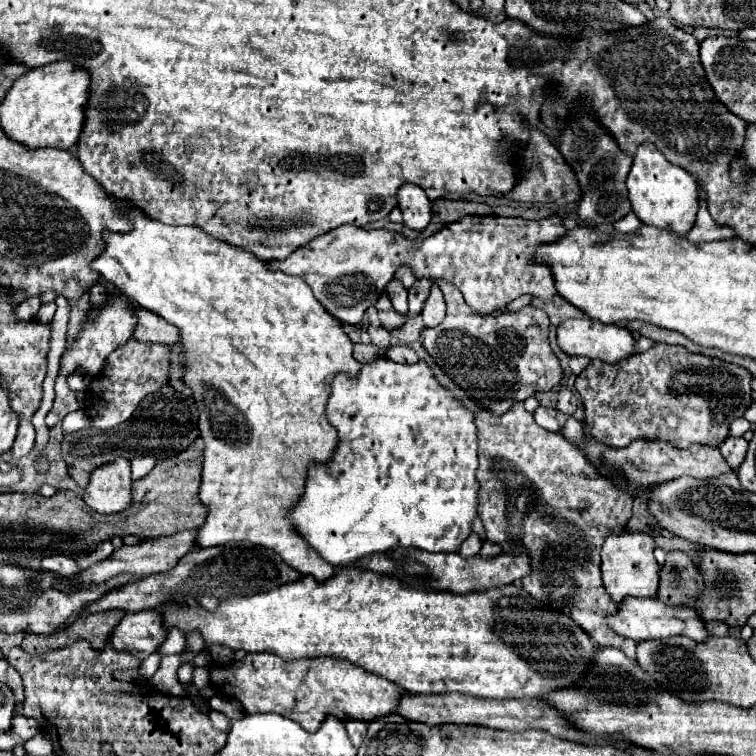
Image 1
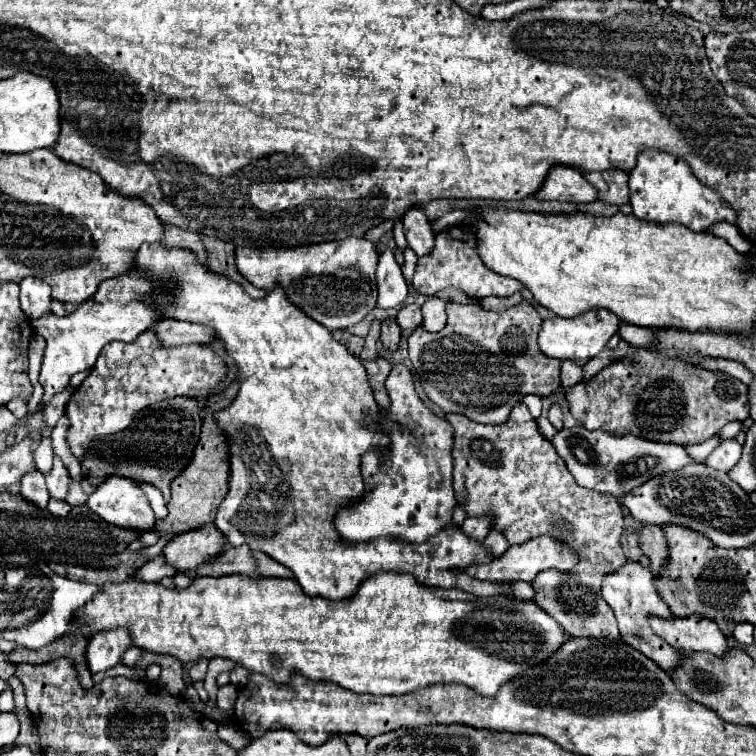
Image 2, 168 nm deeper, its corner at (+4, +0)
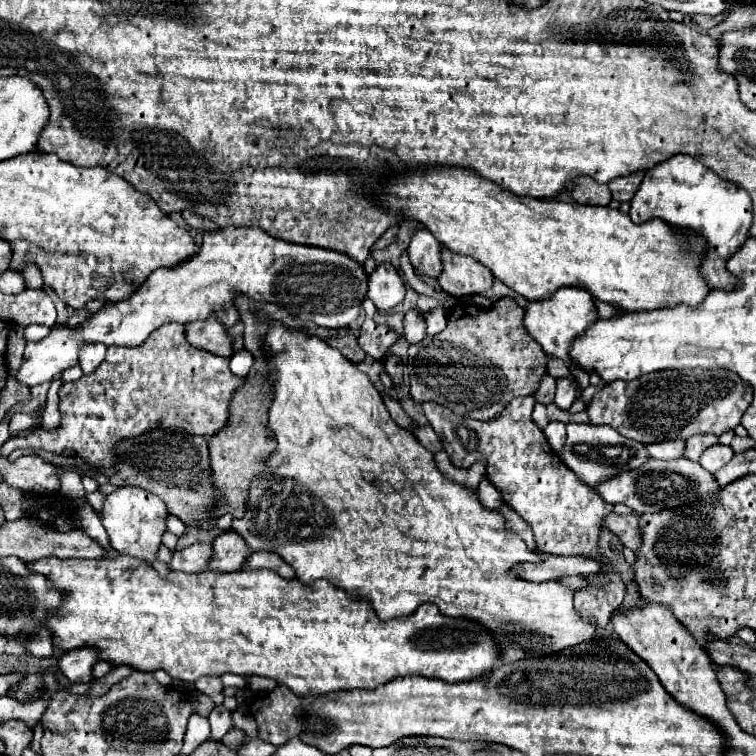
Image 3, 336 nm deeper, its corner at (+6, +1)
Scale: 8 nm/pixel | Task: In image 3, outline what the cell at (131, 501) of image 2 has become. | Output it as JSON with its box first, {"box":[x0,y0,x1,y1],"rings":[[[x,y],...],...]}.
{"box":[100,486,168,562],"rings":[[[120,486],[116,488],[112,494],[106,496],[102,510],[100,510],[100,518],[102,524],[110,536],[110,544],[120,552],[120,554],[128,554],[134,556],[138,560],[148,560],[154,562],[154,554],[162,542],[162,532],[166,530],[166,520],[168,512],[164,502],[150,494],[148,490],[136,488],[136,486]]]}

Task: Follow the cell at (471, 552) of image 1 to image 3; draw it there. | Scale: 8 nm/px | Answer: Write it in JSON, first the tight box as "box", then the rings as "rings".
{"box":[478,480,504,510],"rings":[[[482,480],[480,484],[478,484],[478,500],[480,500],[480,504],[484,506],[484,508],[488,508],[488,510],[498,510],[504,502],[502,502],[502,498],[500,498],[500,492],[488,482],[488,480]]]}

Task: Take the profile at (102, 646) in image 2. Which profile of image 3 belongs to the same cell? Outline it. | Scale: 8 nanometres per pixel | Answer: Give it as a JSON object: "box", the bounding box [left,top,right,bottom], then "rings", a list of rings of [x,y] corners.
{"box":[60,648,100,682],"rings":[[[74,648],[60,658],[60,670],[72,682],[92,682],[92,668],[100,660],[94,648]]]}

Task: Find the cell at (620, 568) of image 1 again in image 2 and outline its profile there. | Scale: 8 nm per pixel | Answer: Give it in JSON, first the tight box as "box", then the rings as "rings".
{"box":[602,561,684,675],"rings":[[[628,561],[622,569],[618,569],[616,573],[604,577],[604,581],[602,581],[602,597],[604,597],[604,601],[610,605],[610,609],[616,615],[622,641],[626,641],[636,651],[644,653],[658,667],[662,667],[668,675],[672,675],[672,671],[676,671],[676,667],[682,663],[682,657],[684,655],[680,651],[676,651],[672,645],[668,645],[662,637],[658,637],[652,631],[650,623],[648,623],[648,615],[660,615],[660,619],[672,619],[674,617],[670,613],[668,605],[656,593],[654,581],[656,579],[654,579],[654,575],[650,573],[648,567],[642,567],[640,563]]]}

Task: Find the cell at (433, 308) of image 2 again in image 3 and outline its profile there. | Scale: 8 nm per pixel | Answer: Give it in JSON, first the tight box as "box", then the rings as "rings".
{"box":[424,308,448,336],"rings":[[[436,308],[436,310],[426,312],[424,316],[426,316],[426,324],[428,324],[428,334],[430,336],[434,336],[434,334],[438,334],[438,332],[442,332],[446,328],[446,322],[448,322],[446,310]]]}

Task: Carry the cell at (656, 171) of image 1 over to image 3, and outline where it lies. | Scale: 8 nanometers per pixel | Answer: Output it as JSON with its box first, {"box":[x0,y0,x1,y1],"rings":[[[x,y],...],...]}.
{"box":[630,154,752,288],"rings":[[[674,154],[662,164],[646,170],[642,184],[630,202],[630,220],[634,224],[642,224],[652,218],[662,218],[676,228],[690,228],[702,234],[710,244],[708,256],[702,266],[710,286],[732,288],[736,284],[736,280],[726,270],[726,260],[714,258],[730,258],[742,246],[742,240],[748,238],[748,228],[752,222],[752,202],[746,190],[730,184],[728,180],[722,180],[696,158]]]}

